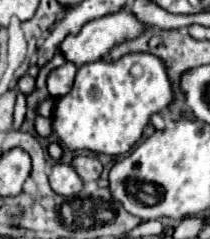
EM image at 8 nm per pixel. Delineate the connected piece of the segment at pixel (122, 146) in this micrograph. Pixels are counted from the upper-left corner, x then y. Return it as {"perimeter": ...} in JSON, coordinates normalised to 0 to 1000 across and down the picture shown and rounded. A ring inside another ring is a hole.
{"perimeter":[[[614,226],[557,259],[462,251],[367,293],[329,393],[262,418],[252,544],[329,628],[433,628],[519,653],[614,636],[671,577],[729,469],[814,435],[814,343],[795,293],[729,226]],[[633,268],[671,276],[671,318],[633,318]]]}

